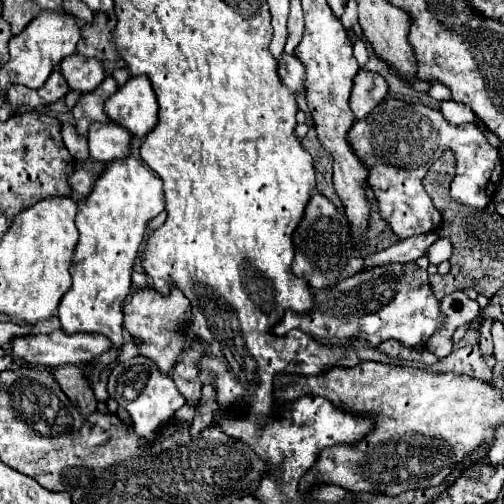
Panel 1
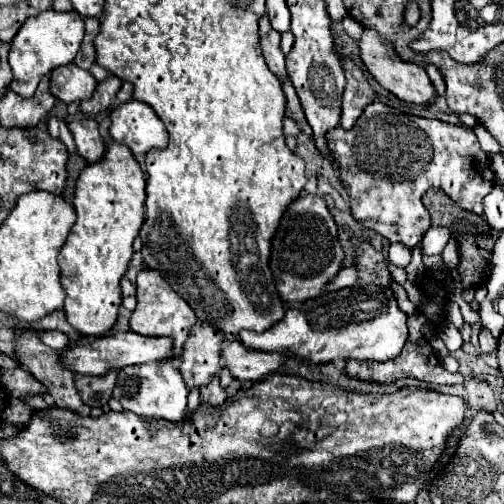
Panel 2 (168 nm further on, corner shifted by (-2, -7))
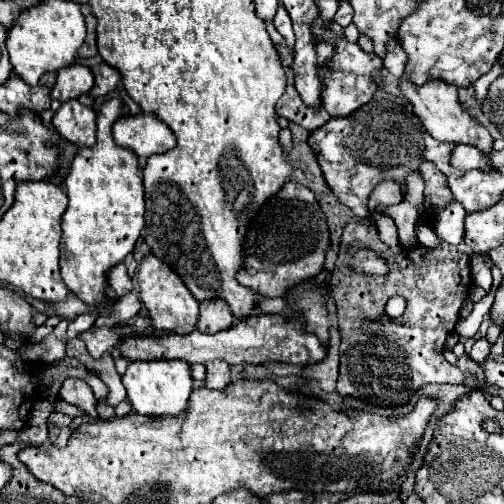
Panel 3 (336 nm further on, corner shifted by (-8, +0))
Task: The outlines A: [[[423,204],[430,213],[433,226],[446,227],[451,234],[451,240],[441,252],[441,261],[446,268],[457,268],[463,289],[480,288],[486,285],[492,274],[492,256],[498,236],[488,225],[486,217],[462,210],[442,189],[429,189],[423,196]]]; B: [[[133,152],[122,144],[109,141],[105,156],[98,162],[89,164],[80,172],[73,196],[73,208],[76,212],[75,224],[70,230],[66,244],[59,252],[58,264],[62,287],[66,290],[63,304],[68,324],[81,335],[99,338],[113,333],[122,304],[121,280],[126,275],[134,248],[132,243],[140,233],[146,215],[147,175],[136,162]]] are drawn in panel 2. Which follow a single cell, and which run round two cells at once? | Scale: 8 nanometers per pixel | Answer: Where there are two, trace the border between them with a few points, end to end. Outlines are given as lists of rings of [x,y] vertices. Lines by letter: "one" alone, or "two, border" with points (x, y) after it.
A: two, border (451, 239), (456, 244), (459, 258), (457, 267)
B: one

